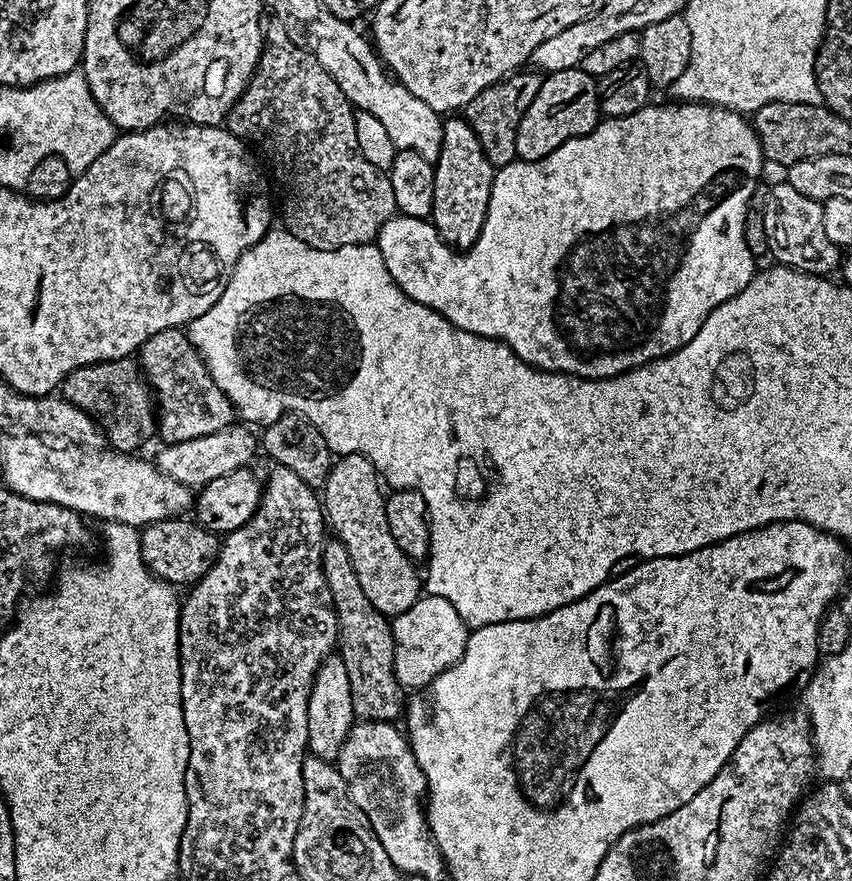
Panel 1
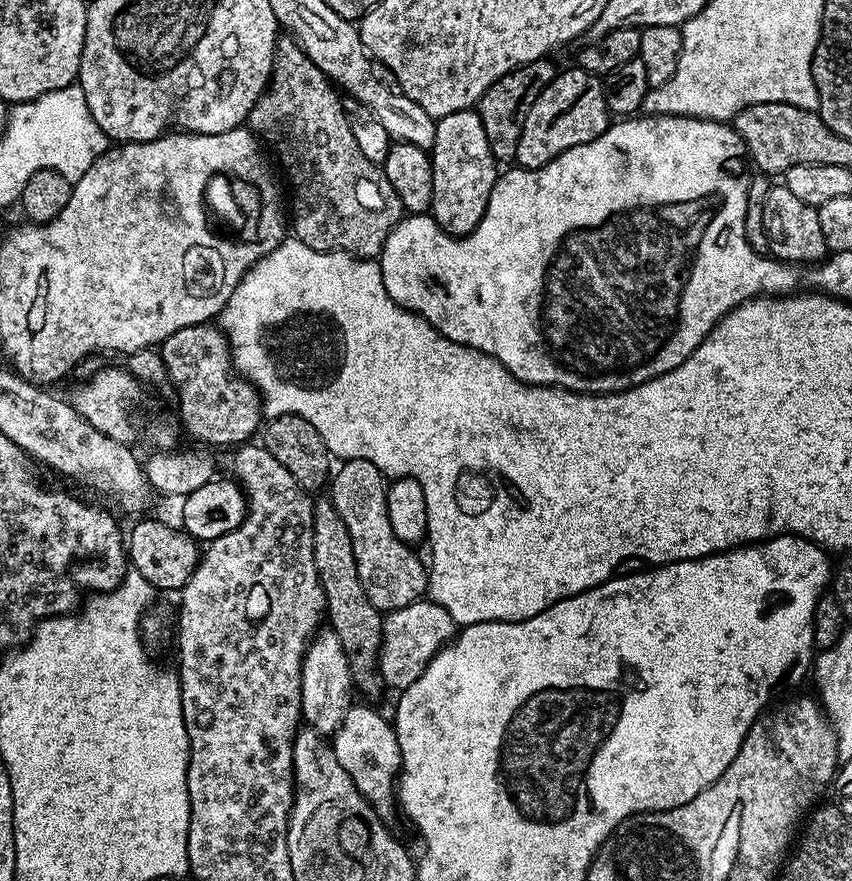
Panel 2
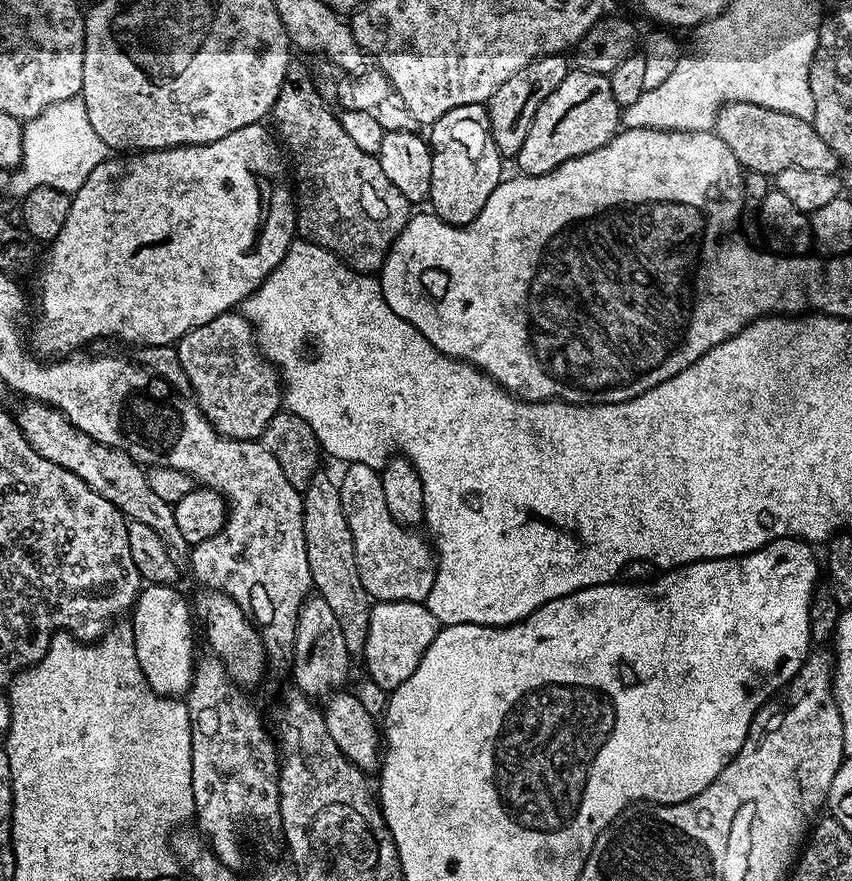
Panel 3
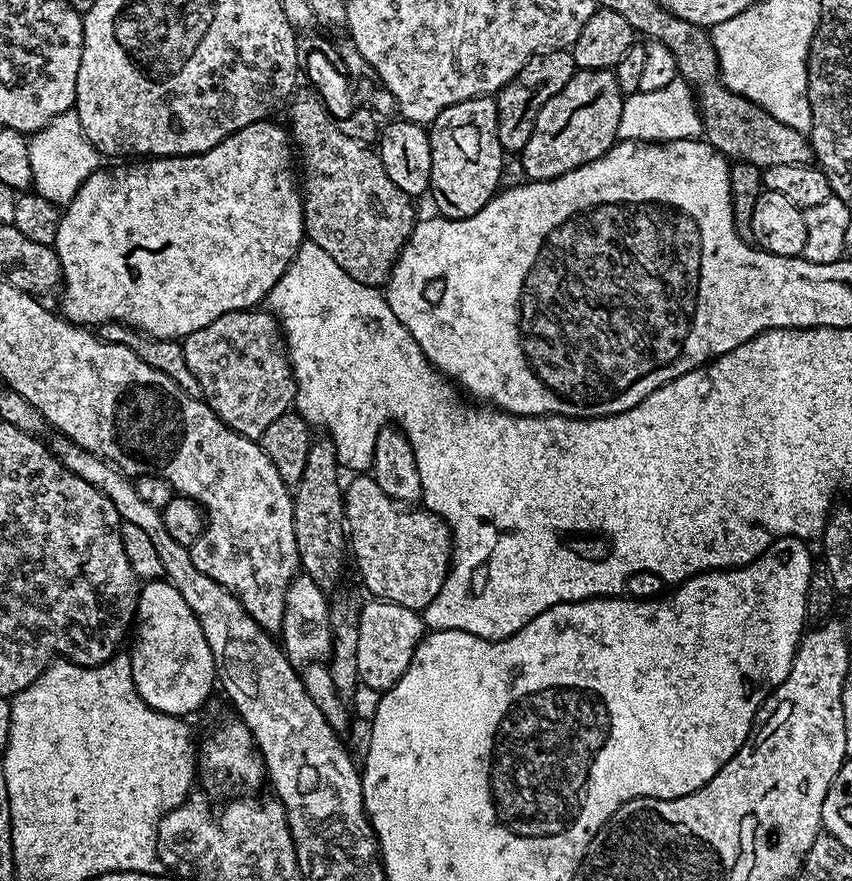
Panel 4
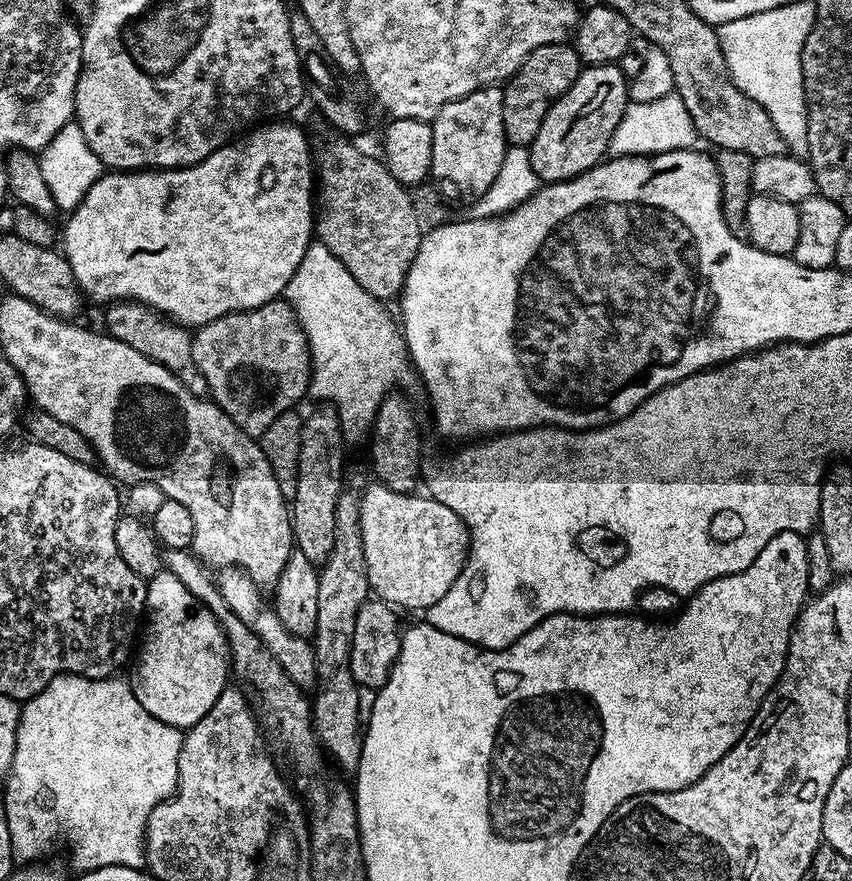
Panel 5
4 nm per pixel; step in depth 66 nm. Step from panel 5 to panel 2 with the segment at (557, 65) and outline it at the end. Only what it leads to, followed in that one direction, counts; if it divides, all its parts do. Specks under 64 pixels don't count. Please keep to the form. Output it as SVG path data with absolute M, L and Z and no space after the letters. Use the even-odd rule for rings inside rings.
M545 58L518 66L495 80L480 95L474 111L482 118L482 130L486 130L486 142L490 142L492 156L497 162L515 161L518 138L522 134L522 122L526 122L526 114L530 106L534 106L534 98L538 98L538 94L546 90L548 83L556 77L557 65L552 65L550 61L551 59Z

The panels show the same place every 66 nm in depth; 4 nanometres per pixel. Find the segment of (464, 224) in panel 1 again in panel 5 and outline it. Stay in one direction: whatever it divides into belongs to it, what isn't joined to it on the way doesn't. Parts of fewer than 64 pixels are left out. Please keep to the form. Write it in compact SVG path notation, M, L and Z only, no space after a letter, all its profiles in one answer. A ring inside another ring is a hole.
M500 86L479 88L438 110L432 126L431 183L436 183L440 196L452 204L475 205L476 201L494 186L498 170L506 151L504 127L502 126L502 98Z

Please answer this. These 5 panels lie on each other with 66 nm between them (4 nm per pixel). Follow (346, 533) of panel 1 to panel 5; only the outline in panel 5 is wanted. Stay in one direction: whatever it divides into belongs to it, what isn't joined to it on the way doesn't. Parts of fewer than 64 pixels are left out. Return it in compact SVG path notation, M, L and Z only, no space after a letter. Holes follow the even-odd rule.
M372 482L365 492L359 493L362 554L366 558L368 586L385 604L397 609L427 610L434 606L434 602L438 602L438 598L443 598L446 590L454 586L454 578L458 578L468 561L468 528L462 518L458 518L458 514L454 514L454 510L450 510L443 500L433 500L427 494L416 495L395 492L378 482Z

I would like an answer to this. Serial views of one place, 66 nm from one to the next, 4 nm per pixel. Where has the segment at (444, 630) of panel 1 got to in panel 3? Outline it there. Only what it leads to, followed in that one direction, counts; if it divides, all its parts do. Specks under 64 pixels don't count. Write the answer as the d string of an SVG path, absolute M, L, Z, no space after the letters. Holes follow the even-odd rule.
M389 600L373 603L362 653L368 667L367 679L378 682L381 690L391 694L406 682L406 678L410 678L410 674L414 674L414 670L418 670L418 662L422 662L422 654L426 654L430 642L434 642L437 631L436 619L430 614L427 603Z

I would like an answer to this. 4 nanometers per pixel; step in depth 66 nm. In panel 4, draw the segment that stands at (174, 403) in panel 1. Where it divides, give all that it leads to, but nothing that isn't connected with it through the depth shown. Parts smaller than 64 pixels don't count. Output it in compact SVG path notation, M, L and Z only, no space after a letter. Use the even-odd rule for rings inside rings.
M245 310L243 312L222 314L222 318L214 318L214 322L210 322L210 326L202 326L202 330L194 330L194 334L183 337L182 343L186 354L186 366L190 366L190 374L194 374L194 378L198 378L198 386L204 403L209 404L216 417L227 428L233 428L238 434L249 436L251 440L259 441L260 436L266 430L266 426L270 426L270 422L274 422L274 418L278 418L293 407L296 399L296 377L292 374L292 363L288 361L288 349L278 327L277 317L273 316L271 312L267 310Z

